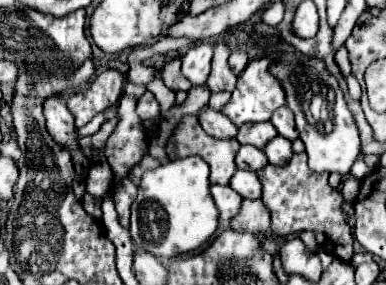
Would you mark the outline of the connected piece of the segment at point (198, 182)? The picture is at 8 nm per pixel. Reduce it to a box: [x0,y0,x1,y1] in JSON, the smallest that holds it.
[130,157,218,261]

